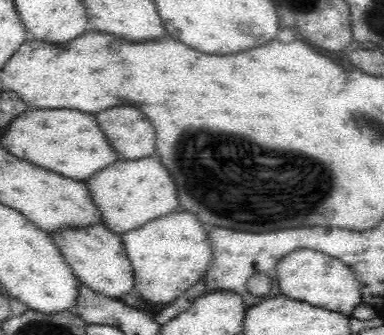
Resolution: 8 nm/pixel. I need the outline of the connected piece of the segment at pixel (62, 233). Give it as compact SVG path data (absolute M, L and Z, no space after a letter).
M103 223L71 226L49 234L80 284L115 300L121 300L125 294L135 292L135 275L131 268L131 261L123 248L121 235L114 234Z

